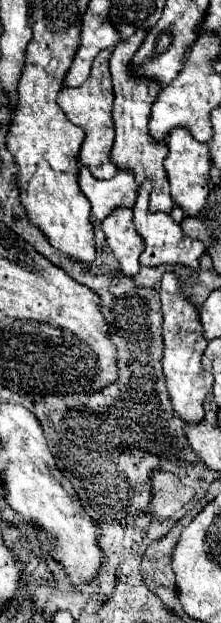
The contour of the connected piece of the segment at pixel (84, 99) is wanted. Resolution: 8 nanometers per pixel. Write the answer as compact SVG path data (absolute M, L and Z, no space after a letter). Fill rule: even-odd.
M100 51L98 57L92 63L92 73L84 85L78 89L64 87L58 95L58 105L66 113L66 117L82 127L86 131L82 149L80 149L80 163L90 169L90 173L98 179L110 179L118 173L116 165L110 161L110 151L114 143L114 121L112 121L112 103L114 103L114 93L112 93L112 77L110 77L110 67L108 67L110 51Z

